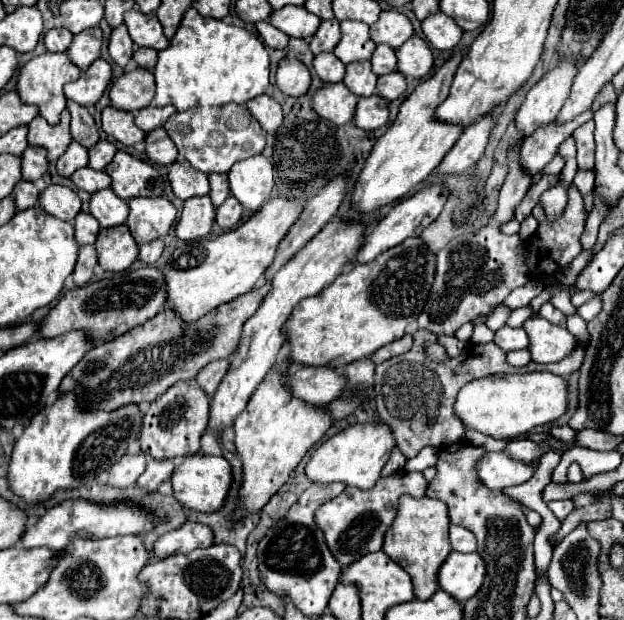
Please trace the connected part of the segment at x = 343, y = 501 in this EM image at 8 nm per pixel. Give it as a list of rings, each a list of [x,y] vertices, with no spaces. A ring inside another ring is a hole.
[[[400,471],[390,477],[380,477],[374,489],[344,489],[342,495],[320,505],[316,511],[316,521],[326,535],[326,543],[330,545],[330,551],[334,551],[336,561],[342,565],[350,565],[350,561],[356,561],[366,553],[380,551],[382,535],[390,527],[390,519],[394,519],[398,497],[404,493],[412,497],[424,497],[426,485],[428,483],[420,471]]]

